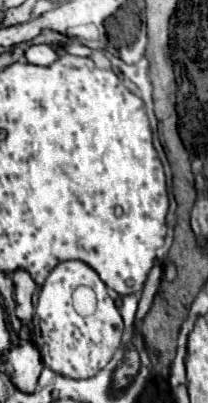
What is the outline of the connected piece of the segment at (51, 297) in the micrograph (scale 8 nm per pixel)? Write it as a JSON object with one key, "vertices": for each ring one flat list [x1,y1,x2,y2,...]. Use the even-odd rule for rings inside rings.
{"vertices":[[67,260,51,270,39,292,35,308,39,330,35,330,33,344,39,348,43,364,51,370,69,378,89,378,109,364,117,350,121,350,123,320,115,302,107,294,107,286,101,282,97,272,85,262],[91,286,97,292,97,310,93,316,83,318,73,310,73,288]]}

